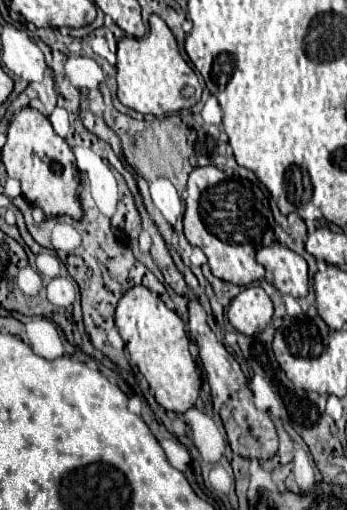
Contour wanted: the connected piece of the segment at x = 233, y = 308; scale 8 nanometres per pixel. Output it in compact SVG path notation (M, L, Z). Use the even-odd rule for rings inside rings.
M243 287L241 293L231 301L227 319L243 335L261 333L273 315L273 303L263 287Z

